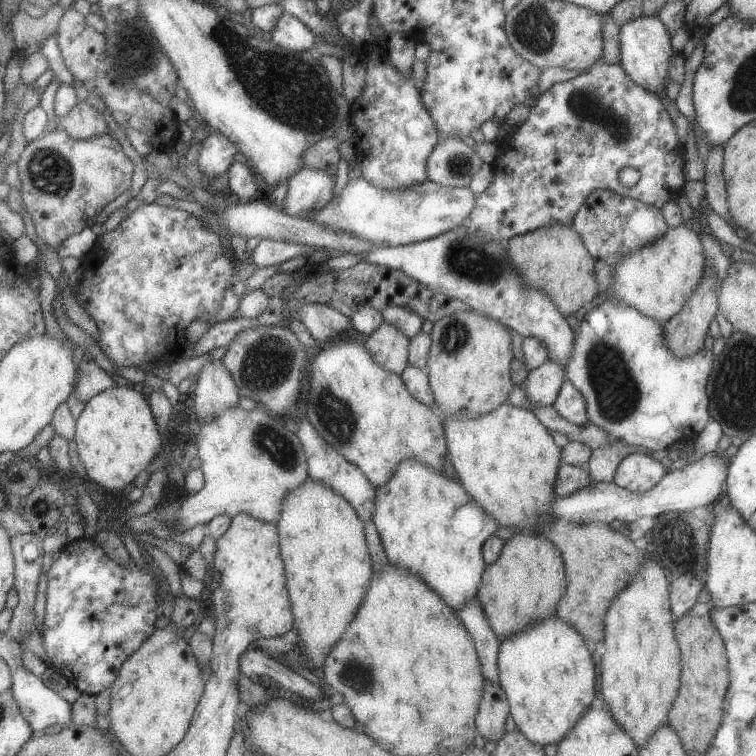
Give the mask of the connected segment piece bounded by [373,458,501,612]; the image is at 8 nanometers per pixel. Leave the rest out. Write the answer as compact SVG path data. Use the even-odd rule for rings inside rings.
M406 458L394 470L396 472L390 482L380 488L376 487L376 508L373 516L374 526L378 529L389 563L410 574L416 574L452 610L458 612L464 604L468 604L468 600L474 600L478 596L487 565L483 559L482 546L501 526L496 518L484 512L484 508L474 498L468 496L460 481L448 478L446 474L426 466L424 462Z

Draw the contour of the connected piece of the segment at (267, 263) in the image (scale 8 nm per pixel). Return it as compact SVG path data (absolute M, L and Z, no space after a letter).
M261 239L252 250L252 264L259 268L270 267L273 264L289 262L298 256L310 257L317 248L302 246L294 242L278 242L270 239Z

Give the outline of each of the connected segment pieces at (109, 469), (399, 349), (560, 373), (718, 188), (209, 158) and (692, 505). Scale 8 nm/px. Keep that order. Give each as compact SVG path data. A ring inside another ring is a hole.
M116 385L110 390L93 396L81 412L75 424L76 450L86 474L104 489L122 492L140 472L148 470L157 461L157 454L162 448L159 426L152 414L148 400L134 388Z
M382 323L370 336L362 339L364 348L372 355L372 360L384 370L401 375L408 364L408 346L411 338L392 324Z
M546 360L544 364L528 372L526 380L520 384L520 390L526 392L530 408L552 406L558 398L562 383L566 380L566 369L560 362Z
M712 146L708 155L708 160L705 162L705 179L703 180L705 184L705 198L709 206L718 216L735 227L731 222L732 218L730 218L730 214L728 214L728 195L726 192L726 179L723 173L724 147L725 146Z
M210 131L207 138L201 143L202 149L197 163L202 174L206 174L208 178L216 178L227 172L234 163L234 154L239 151L238 146L230 142L224 134L213 131Z
M723 452L704 454L701 459L686 463L682 468L668 470L666 476L654 488L646 492L630 492L616 483L592 481L588 488L576 490L570 496L556 497L550 504L550 514L566 522L604 522L614 520L634 522L638 518L654 518L670 512L692 512L698 506L708 506L724 495L730 463Z

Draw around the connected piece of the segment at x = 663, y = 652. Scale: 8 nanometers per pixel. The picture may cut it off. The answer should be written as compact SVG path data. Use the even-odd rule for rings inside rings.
M648 560L616 596L604 618L600 690L612 718L628 732L638 748L642 748L660 726L667 725L668 713L682 686L681 648L675 636L670 585L662 566Z

